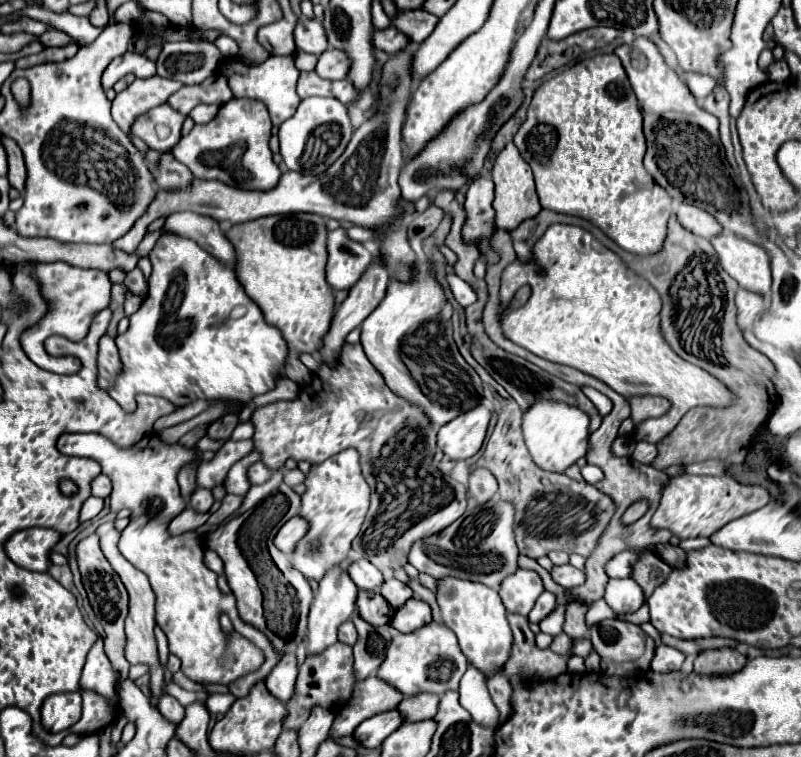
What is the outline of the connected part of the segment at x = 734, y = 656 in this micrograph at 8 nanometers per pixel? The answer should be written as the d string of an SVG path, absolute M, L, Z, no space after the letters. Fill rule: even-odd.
M721 648L721 650L705 650L695 658L695 674L701 676L725 676L739 672L745 666L747 658L739 654L735 648Z

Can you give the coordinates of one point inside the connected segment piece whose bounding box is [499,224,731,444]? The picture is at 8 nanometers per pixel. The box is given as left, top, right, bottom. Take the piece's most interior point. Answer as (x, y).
(587, 310)

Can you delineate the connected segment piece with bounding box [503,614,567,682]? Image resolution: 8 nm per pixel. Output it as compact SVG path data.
M507 614L507 620L513 630L513 652L511 660L507 660L503 674L507 678L521 676L533 682L551 680L565 672L567 658L553 654L551 650L539 650L535 646L535 634L529 628L527 616Z

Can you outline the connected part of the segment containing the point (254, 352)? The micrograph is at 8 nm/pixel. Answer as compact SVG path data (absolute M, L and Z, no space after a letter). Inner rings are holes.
M163 234L157 240L149 260L153 264L149 294L141 308L131 314L127 332L115 338L123 366L115 378L115 386L107 390L107 394L119 402L125 412L135 412L137 394L161 396L181 406L195 398L239 400L247 404L255 396L273 390L277 372L287 360L287 342L277 328L271 328L263 320L259 306L245 296L241 284L237 282L235 270L221 266L219 260L203 252L193 240L171 234ZM235 310L241 310L241 314L235 316Z

